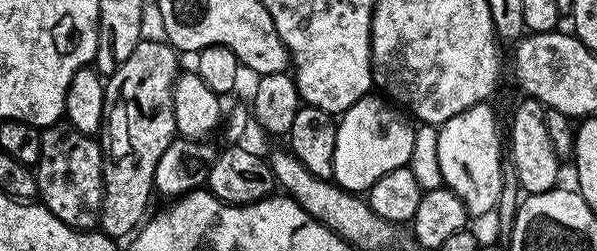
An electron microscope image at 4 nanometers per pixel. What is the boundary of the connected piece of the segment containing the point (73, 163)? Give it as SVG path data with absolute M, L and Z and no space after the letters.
M69 124L42 130L42 155L36 167L38 198L41 205L74 230L93 231L102 220L104 150L98 140Z

